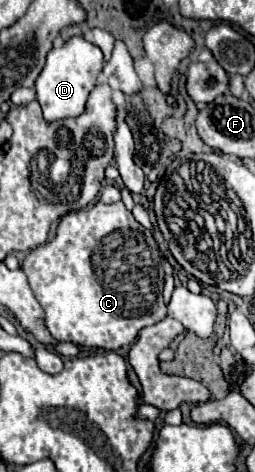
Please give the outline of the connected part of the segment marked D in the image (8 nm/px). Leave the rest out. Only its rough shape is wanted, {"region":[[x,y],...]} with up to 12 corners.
{"region":[[80,36],[50,50],[36,78],[48,124],[76,118],[102,72]]}

